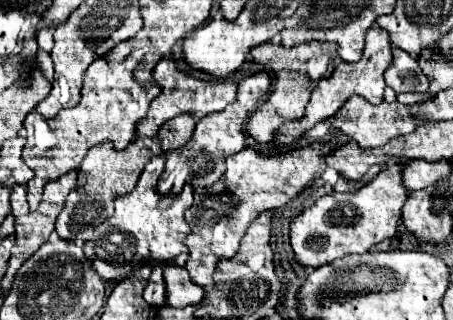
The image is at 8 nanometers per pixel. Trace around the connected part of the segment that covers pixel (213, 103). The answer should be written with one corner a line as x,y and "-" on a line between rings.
172,57
158,61
154,69
154,79
162,87
162,93
150,103
146,119
138,123
138,135
144,135
144,137
154,137
160,125
164,125
168,119
180,113
194,113
198,117
204,117
212,111
222,111
226,105
230,105
236,99
236,89
238,89
238,85
232,79
214,79
214,81
196,79
184,69
180,69
178,61

